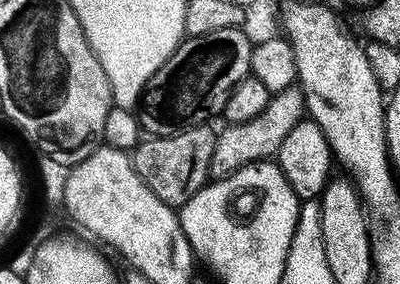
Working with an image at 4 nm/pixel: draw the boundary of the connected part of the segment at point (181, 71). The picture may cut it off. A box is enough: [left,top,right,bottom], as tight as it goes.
[136,28,252,137]

